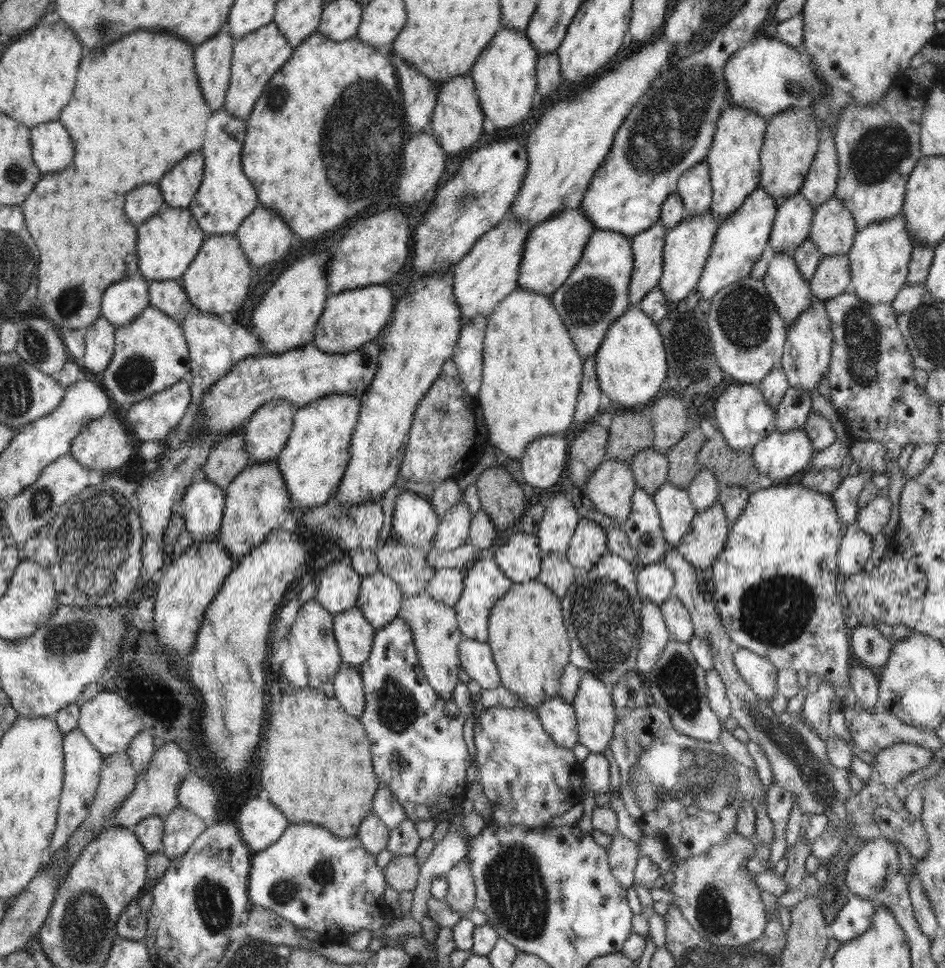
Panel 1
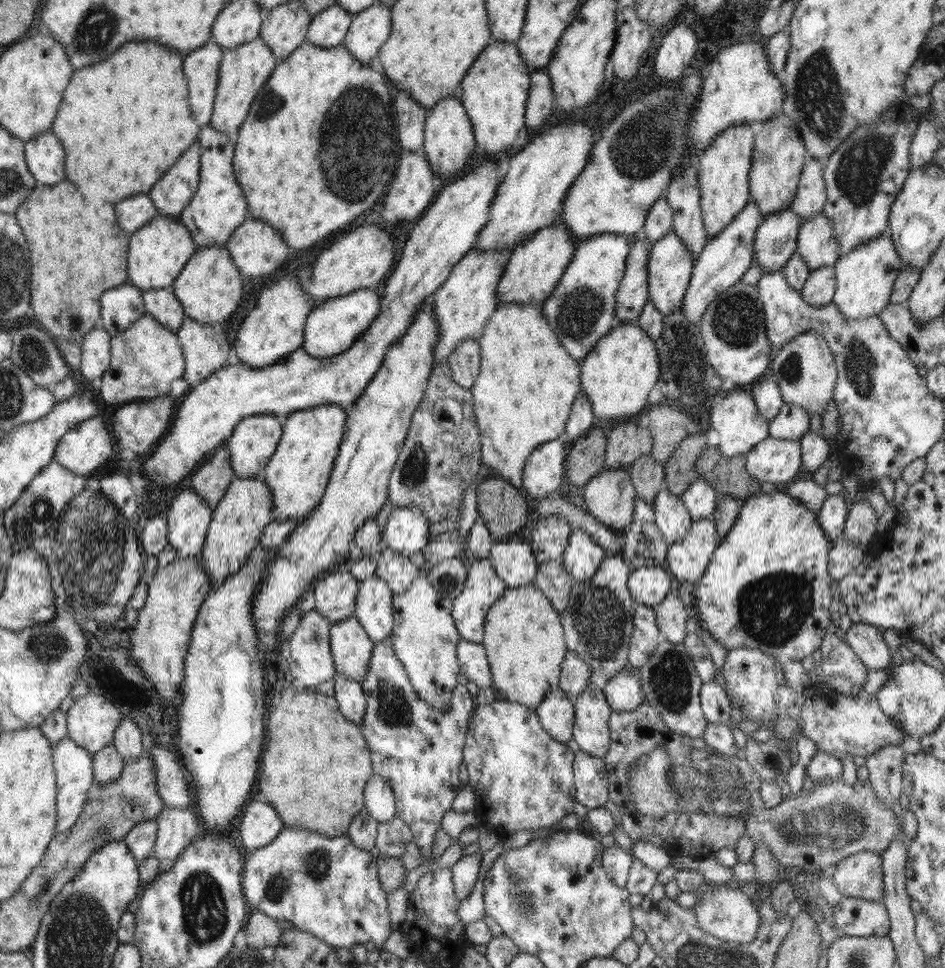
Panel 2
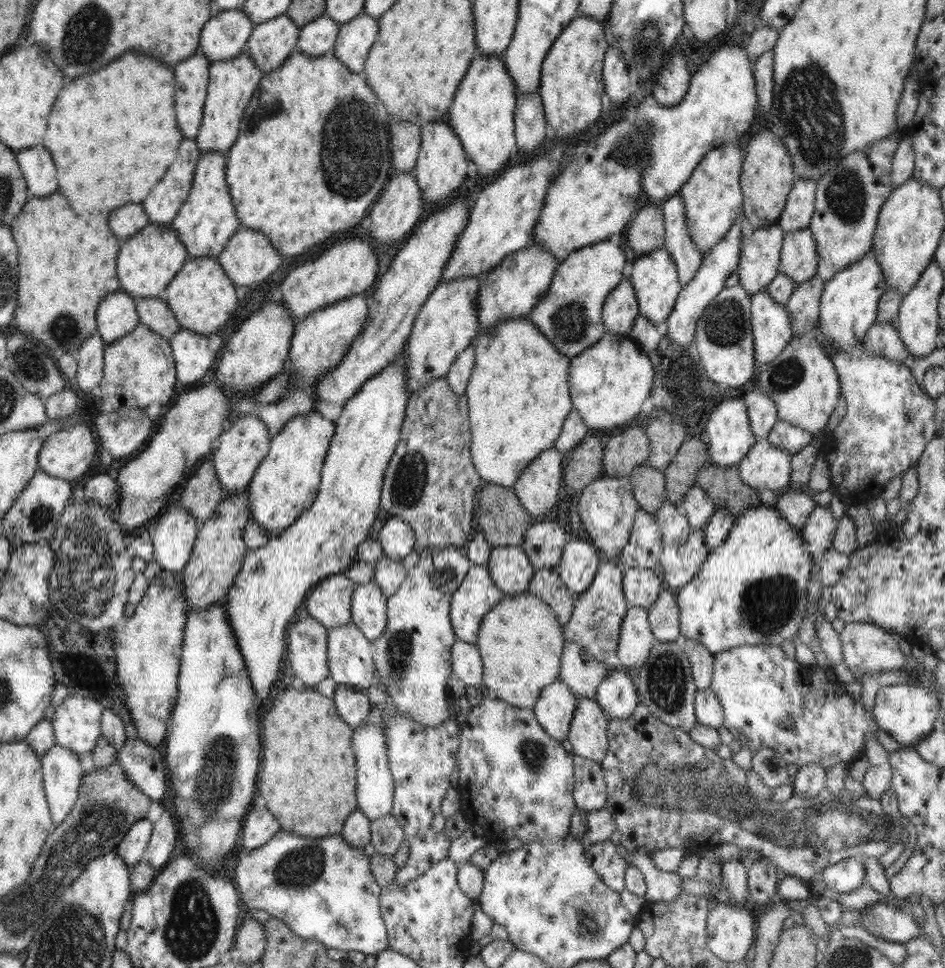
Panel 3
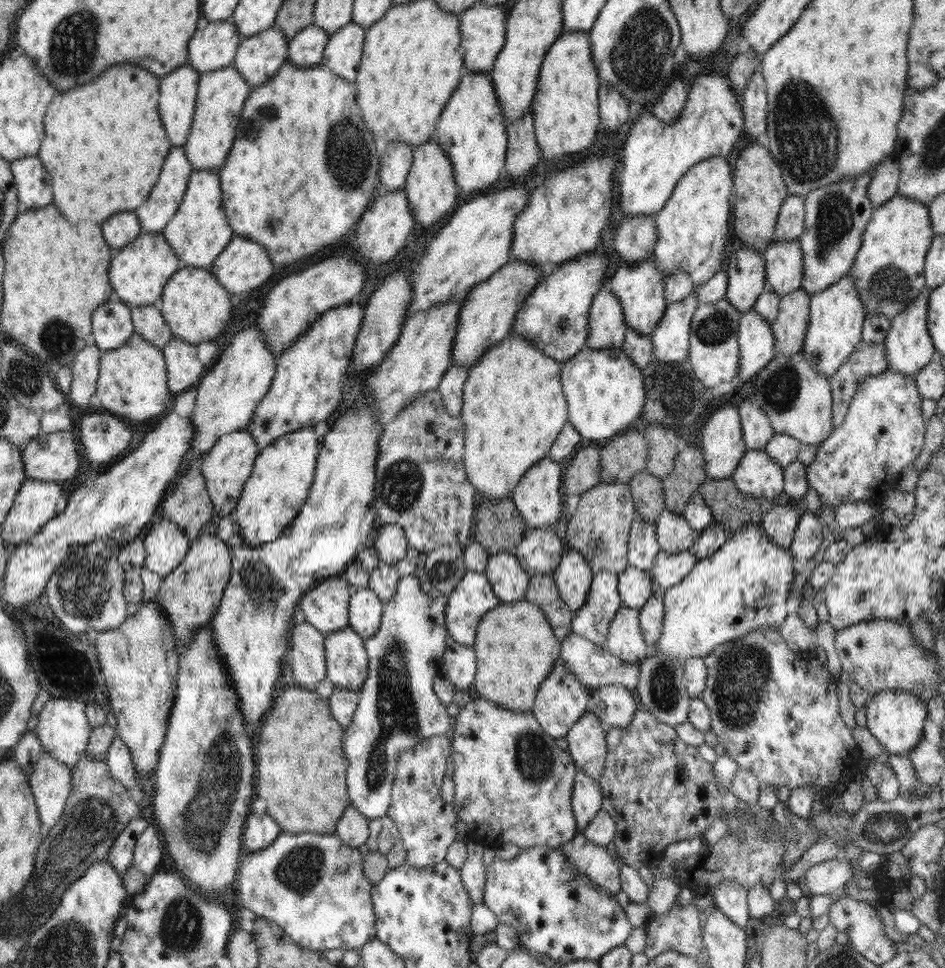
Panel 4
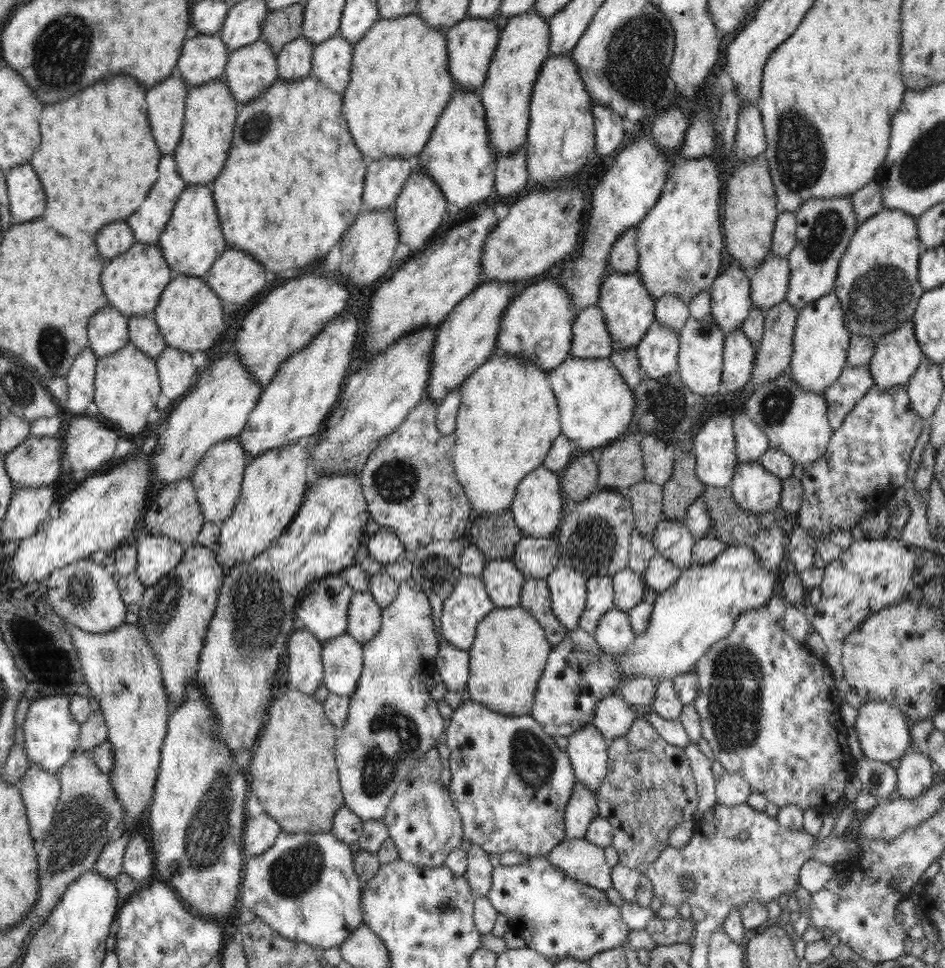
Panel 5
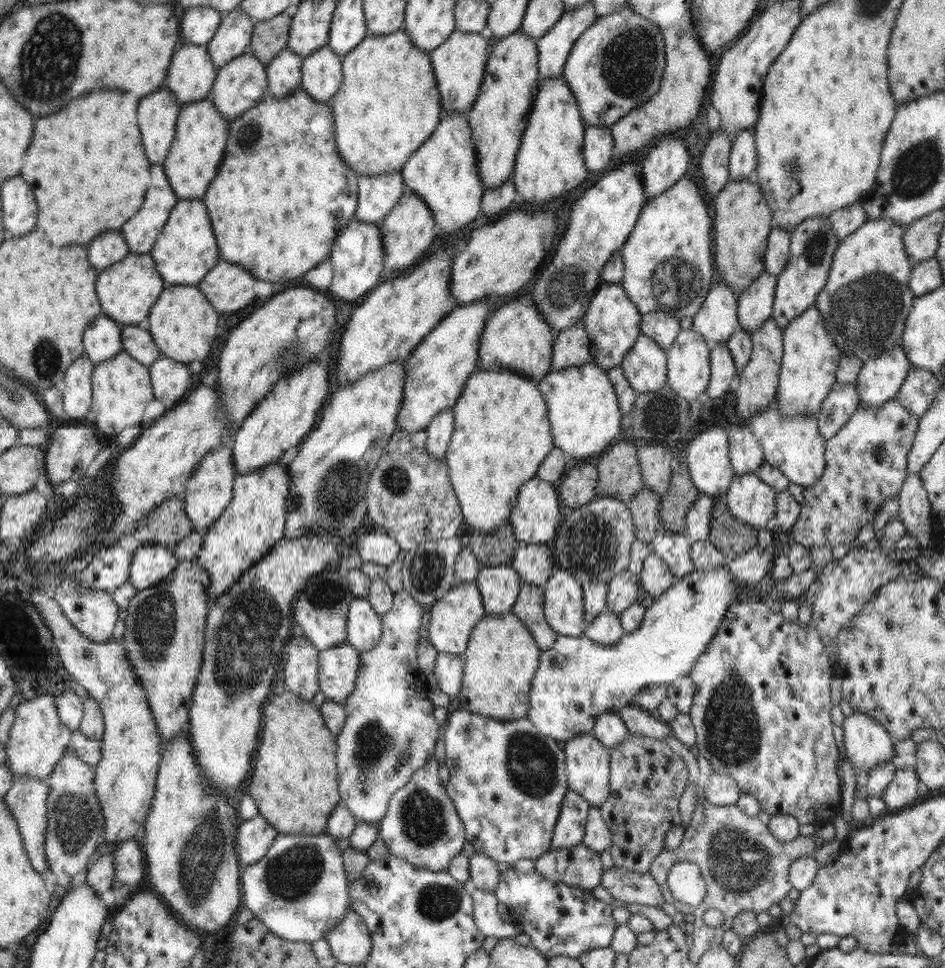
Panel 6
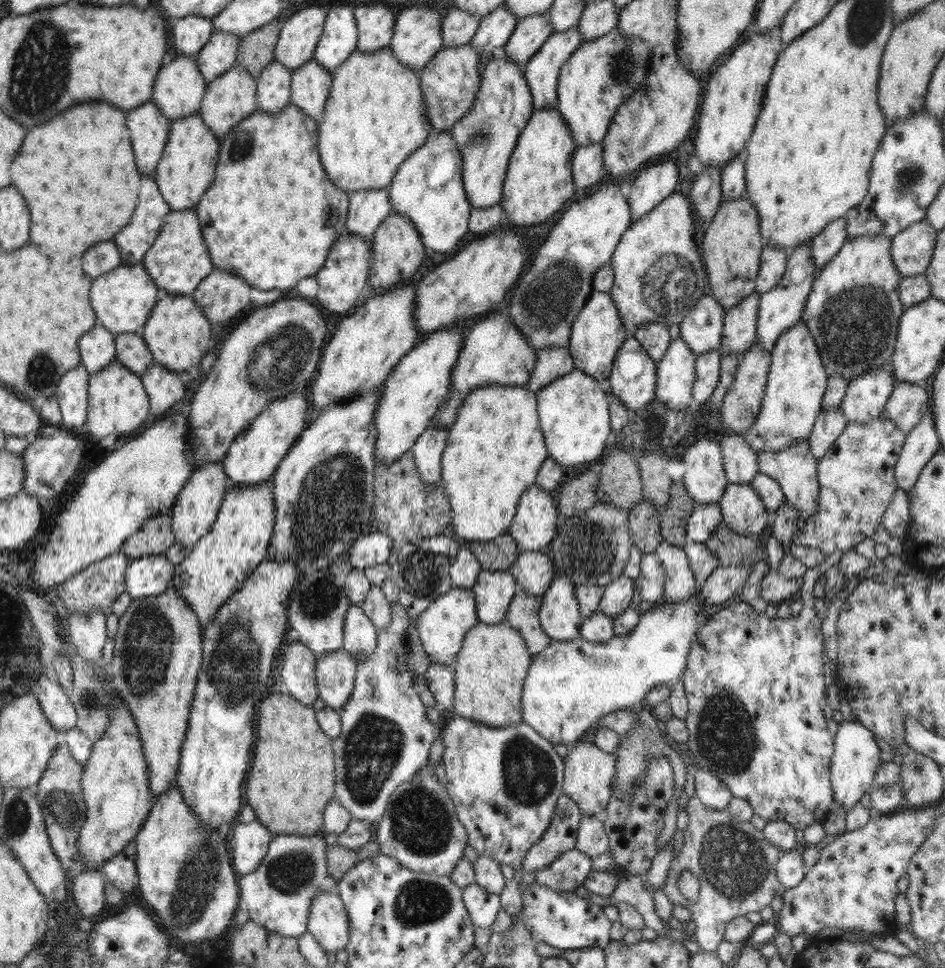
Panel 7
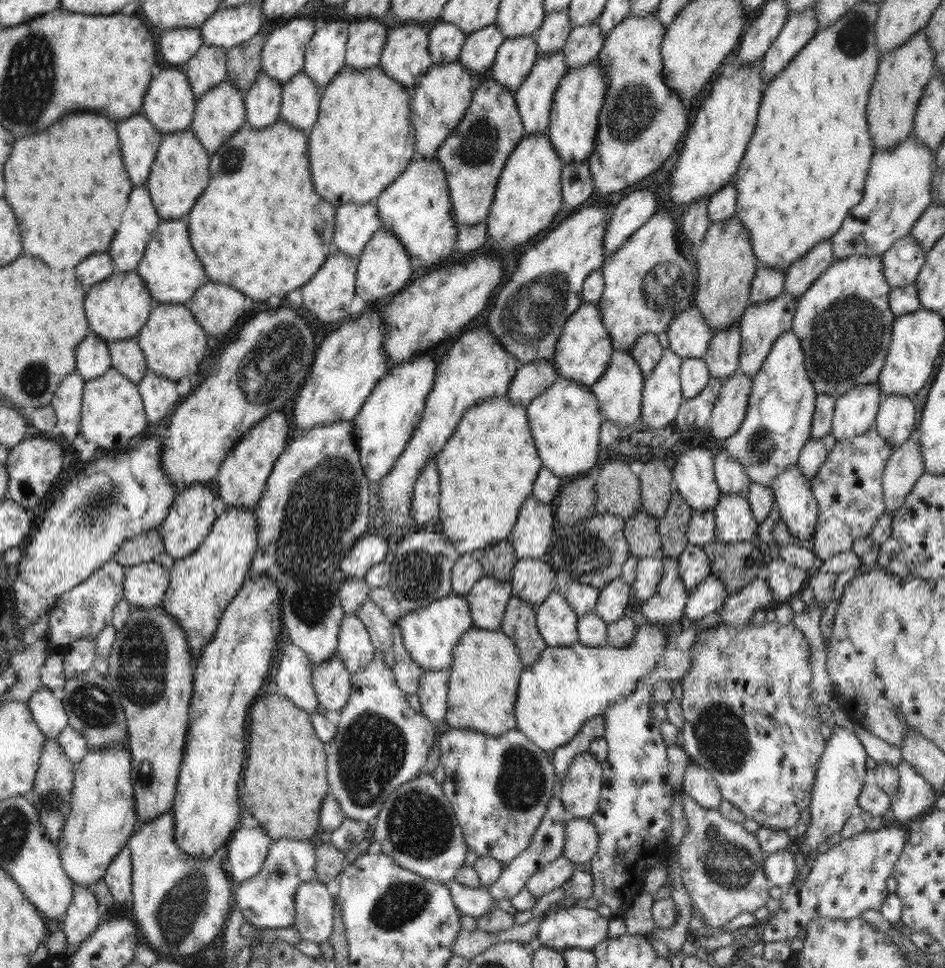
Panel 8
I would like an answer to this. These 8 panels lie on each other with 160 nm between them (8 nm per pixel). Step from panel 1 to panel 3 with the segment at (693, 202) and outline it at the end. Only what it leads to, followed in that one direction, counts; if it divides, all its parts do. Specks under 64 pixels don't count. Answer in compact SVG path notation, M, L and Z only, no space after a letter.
M679 192L663 201L665 248L677 266L680 286L690 282L703 261L703 254L689 237L685 206Z

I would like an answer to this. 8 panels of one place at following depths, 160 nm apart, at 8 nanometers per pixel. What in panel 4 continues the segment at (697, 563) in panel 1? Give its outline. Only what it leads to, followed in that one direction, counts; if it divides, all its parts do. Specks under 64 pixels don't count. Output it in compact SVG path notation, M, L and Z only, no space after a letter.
M661 550L654 559L649 575L650 578L654 577L654 582L662 590L666 590L678 584L684 576L688 576L698 561L696 555L689 550L683 550L678 554L670 554Z

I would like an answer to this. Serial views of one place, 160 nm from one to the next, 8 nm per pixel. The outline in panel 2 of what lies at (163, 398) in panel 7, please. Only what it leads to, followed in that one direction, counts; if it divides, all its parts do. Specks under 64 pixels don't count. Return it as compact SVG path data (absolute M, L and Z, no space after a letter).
M185 316L176 332L185 360L183 379L189 387L196 387L216 373L234 348L228 342L227 331L214 332L212 327L198 324Z

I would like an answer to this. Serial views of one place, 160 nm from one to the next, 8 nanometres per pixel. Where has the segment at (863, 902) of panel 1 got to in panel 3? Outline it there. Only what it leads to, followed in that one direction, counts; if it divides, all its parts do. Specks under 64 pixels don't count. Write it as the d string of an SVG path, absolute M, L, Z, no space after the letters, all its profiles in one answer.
M876 903L861 911L861 928L869 934L888 943L908 943L912 939L924 938L920 926L916 926L908 911L890 904Z

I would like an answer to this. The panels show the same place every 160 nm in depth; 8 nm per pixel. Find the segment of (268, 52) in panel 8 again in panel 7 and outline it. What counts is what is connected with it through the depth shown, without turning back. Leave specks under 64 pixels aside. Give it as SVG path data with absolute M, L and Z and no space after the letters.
M310 5L283 21L273 60L294 72L314 56L326 20L326 10Z

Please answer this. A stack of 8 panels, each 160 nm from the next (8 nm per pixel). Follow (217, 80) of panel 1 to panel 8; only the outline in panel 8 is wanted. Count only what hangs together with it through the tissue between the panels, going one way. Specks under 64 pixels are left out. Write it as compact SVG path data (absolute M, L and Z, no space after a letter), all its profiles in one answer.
M143 113L117 122L117 133L128 176L134 187L142 186L149 179L163 134Z

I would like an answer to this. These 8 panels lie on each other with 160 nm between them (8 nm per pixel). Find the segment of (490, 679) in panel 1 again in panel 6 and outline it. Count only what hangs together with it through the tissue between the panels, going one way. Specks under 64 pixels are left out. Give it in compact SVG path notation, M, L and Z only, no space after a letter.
M440 652L436 657L434 676L437 680L437 688L440 688L450 699L459 696L465 656Z

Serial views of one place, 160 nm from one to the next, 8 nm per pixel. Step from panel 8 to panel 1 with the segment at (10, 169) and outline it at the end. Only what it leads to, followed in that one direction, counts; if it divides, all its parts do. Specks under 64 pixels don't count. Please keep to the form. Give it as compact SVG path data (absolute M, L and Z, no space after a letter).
M150 32L128 34L126 38L114 42L110 46L106 46L106 48L96 48L96 50L84 48L84 56L82 56L82 62L80 62L78 67L78 80L75 82L73 97L69 100L68 105L64 106L64 109L60 111L59 121L70 132L70 138L74 142L74 150L76 150L74 168L78 170L78 174L88 184L94 184L98 190L104 190L104 192L110 190L110 192L116 192L116 194L126 194L126 192L138 188L140 184L157 184L160 178L176 163L179 163L188 152L201 150L203 142L206 140L207 120L212 116L213 112L204 100L196 78L194 53L195 48L192 48L190 44L186 44L186 42L182 42L182 40L178 40L176 36L170 36L170 34L150 34Z

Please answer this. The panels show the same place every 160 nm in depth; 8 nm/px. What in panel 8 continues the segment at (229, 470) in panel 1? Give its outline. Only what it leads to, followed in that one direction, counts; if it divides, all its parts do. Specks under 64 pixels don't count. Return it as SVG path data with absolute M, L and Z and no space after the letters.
M156 528L126 539L120 550L116 551L114 560L127 568L156 561L156 557L162 553L164 553L163 540L159 529Z

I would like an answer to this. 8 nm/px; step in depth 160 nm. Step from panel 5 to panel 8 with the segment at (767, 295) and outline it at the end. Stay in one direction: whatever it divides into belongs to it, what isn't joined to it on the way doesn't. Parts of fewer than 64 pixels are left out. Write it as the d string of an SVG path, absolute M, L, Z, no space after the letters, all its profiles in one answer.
M738 322L713 336L708 352L701 360L705 361L710 377L725 381L738 370L740 354L742 354L742 335Z

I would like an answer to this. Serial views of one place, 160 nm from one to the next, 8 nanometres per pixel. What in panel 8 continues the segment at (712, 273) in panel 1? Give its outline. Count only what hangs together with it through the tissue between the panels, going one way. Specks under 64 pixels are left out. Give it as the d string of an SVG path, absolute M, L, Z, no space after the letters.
M615 351L605 375L600 376L600 379L590 388L605 419L615 422L622 428L639 423L641 418L641 397L646 378L635 362L631 352Z

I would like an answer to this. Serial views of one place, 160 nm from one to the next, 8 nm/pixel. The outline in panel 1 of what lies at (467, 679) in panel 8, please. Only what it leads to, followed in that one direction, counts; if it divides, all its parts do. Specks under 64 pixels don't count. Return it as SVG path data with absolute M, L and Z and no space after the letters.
M536 580L513 583L492 607L487 631L487 643L502 686L534 707L558 692L564 667L569 663L570 647L561 600L547 586Z

